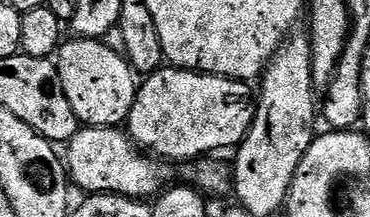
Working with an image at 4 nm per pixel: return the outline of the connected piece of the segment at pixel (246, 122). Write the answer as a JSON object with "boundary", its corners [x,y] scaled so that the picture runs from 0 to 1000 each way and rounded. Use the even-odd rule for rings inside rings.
{"boundary":[[[441,309],[403,341],[376,387],[346,562],[351,645],[376,687],[441,747],[522,751],[559,714],[586,710],[578,705],[586,687],[630,691],[651,668],[686,562],[689,479],[689,415],[662,373],[630,373],[622,355],[578,355],[570,336],[524,336],[516,318]]]}

